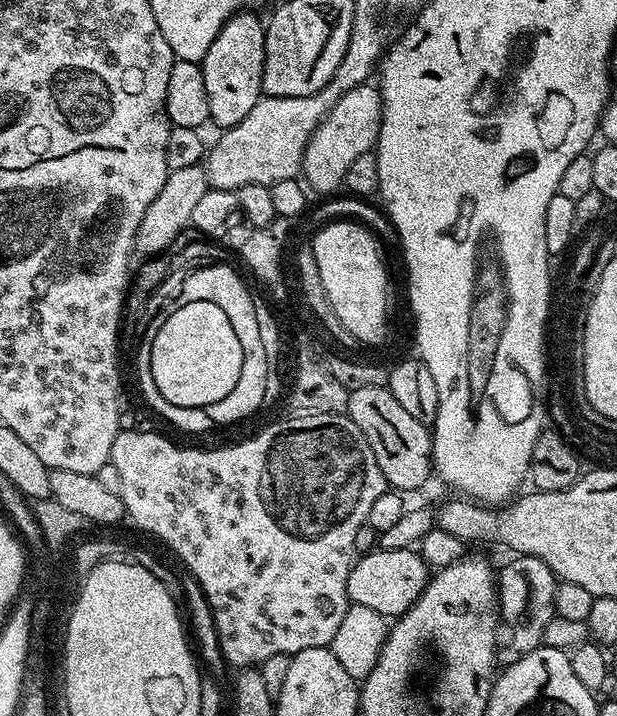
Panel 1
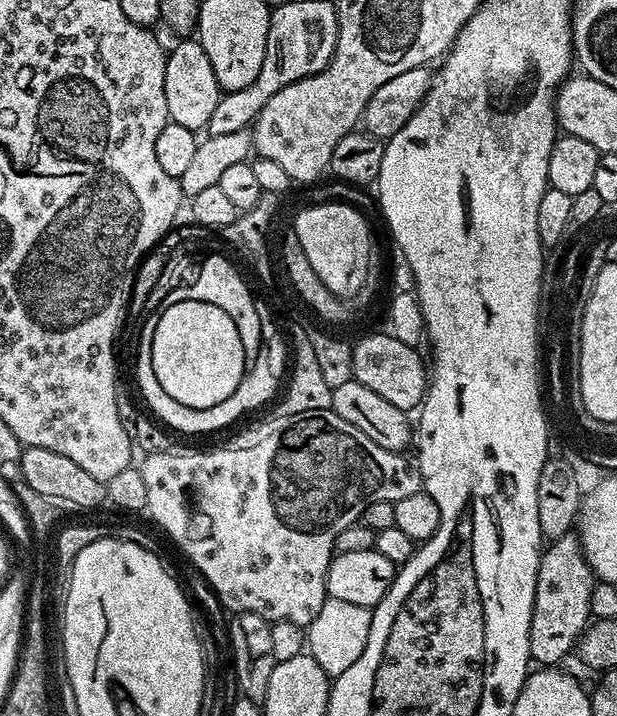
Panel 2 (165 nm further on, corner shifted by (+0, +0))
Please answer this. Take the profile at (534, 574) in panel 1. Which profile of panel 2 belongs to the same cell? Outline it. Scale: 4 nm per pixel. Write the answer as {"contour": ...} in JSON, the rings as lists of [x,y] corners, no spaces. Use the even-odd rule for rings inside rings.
{"contour":[[[575,535],[559,536],[543,549],[530,622],[530,654],[537,665],[559,665],[559,660],[568,651],[573,651],[581,633],[590,624],[593,583],[592,568],[586,562],[580,541]]]}

